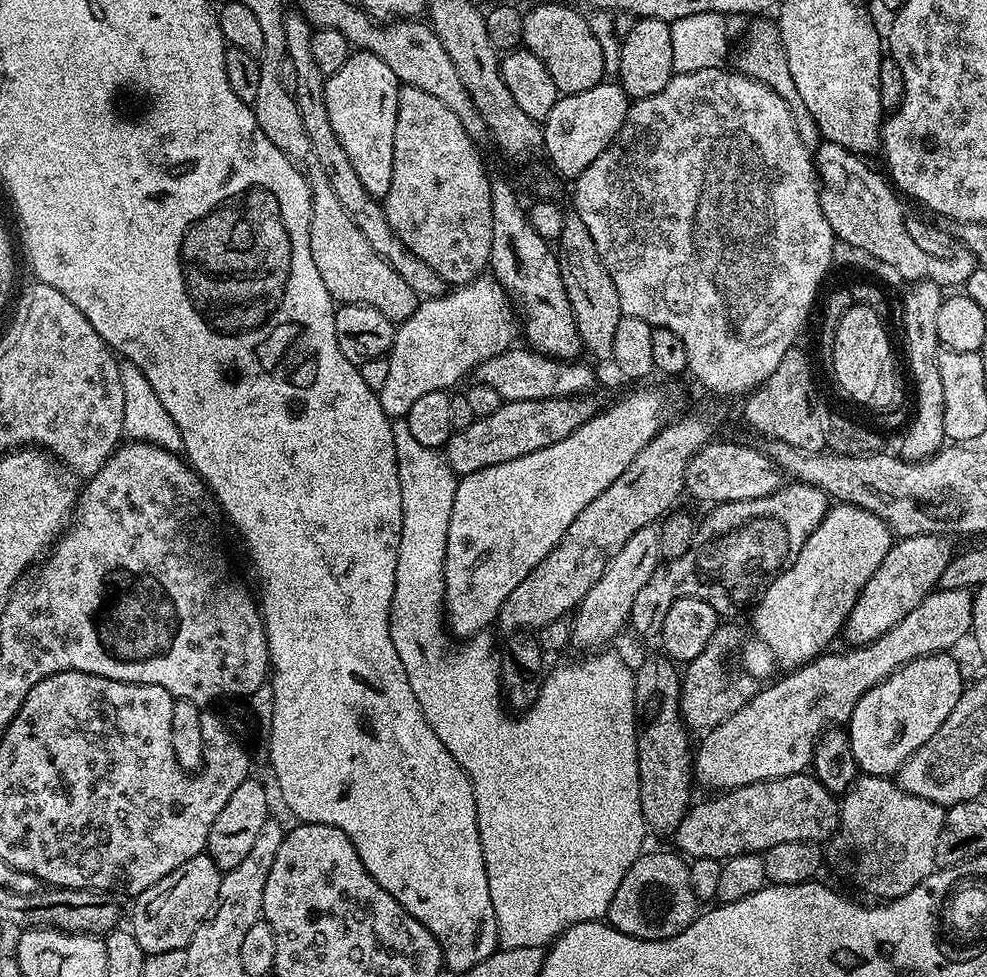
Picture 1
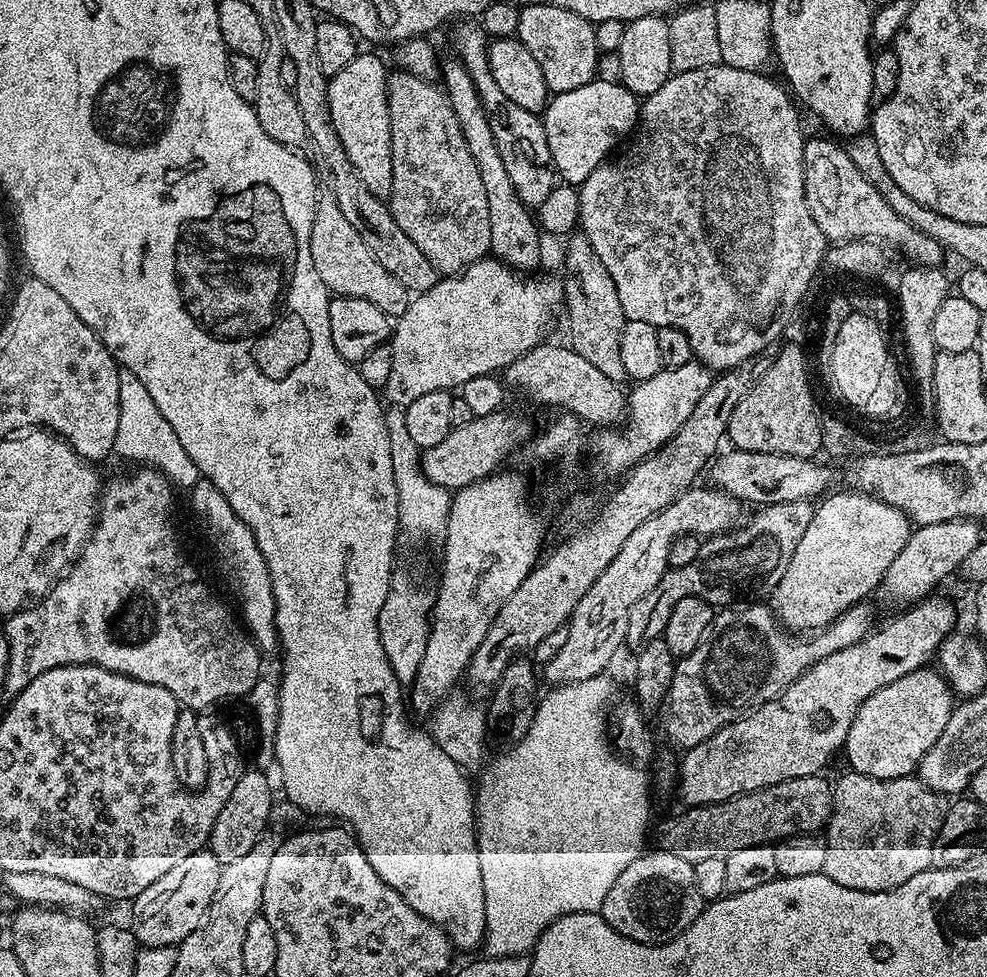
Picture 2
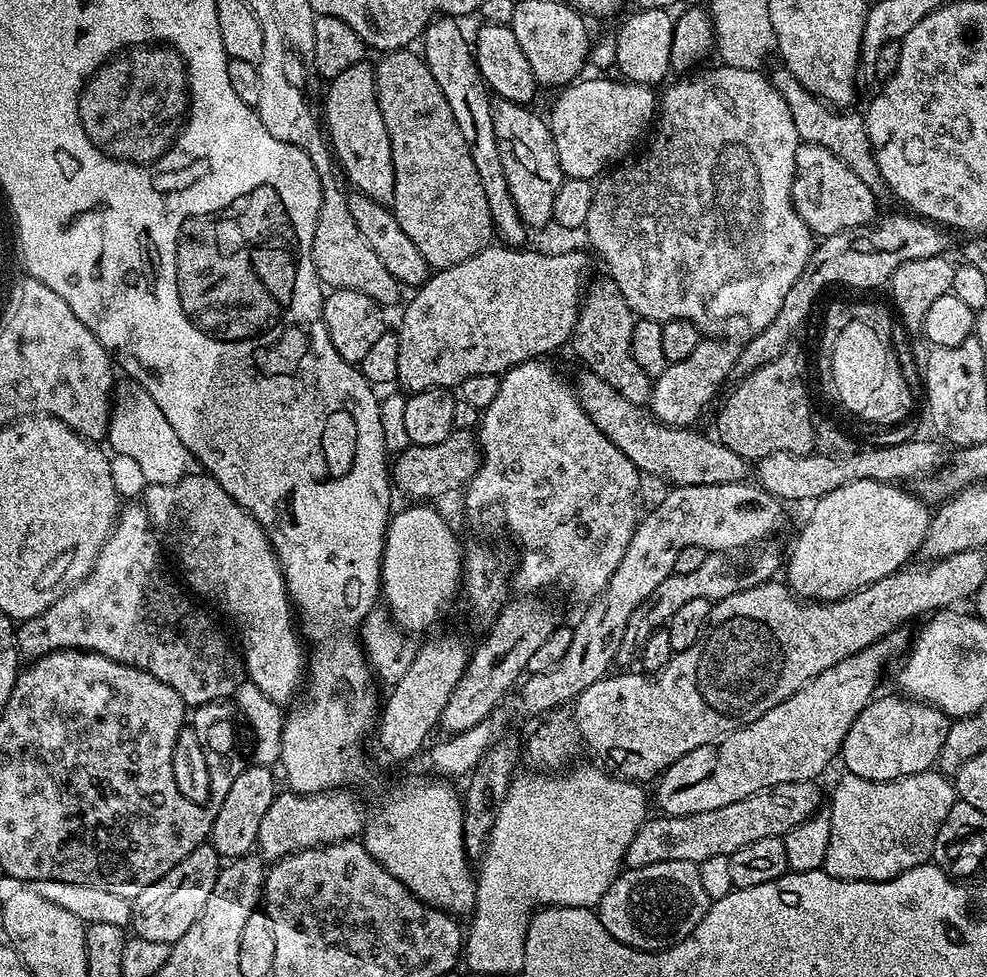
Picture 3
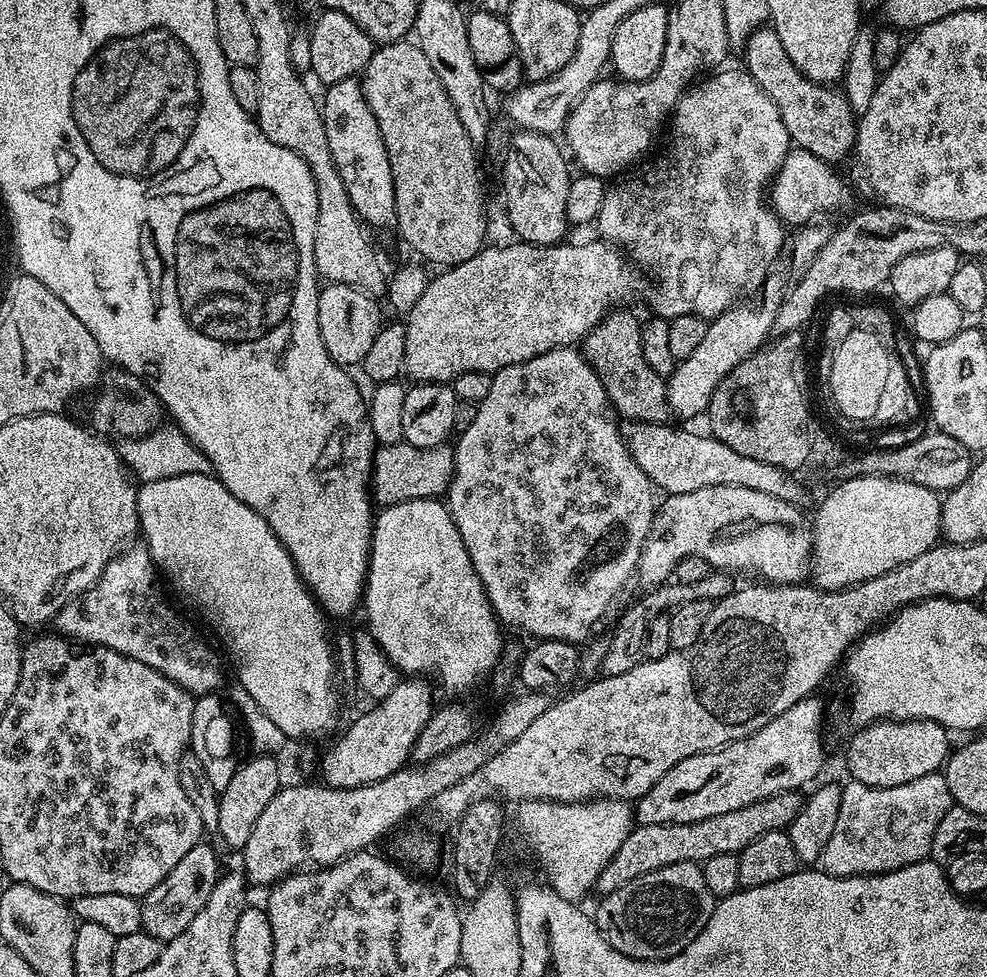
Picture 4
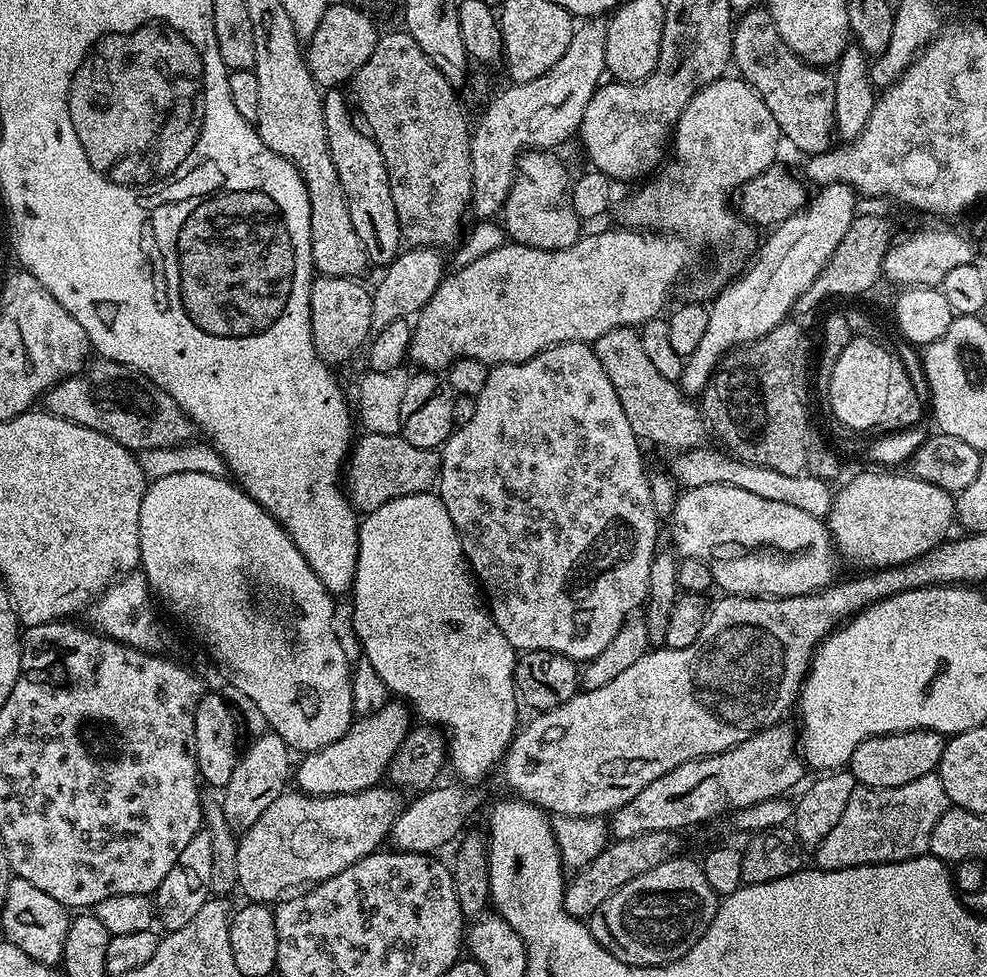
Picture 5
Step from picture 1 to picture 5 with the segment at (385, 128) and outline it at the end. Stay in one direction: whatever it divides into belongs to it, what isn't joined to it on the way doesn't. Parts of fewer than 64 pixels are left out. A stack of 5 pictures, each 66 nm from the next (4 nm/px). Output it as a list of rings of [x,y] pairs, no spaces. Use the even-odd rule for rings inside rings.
[[[328,90],[322,96],[324,129],[330,146],[330,158],[334,158],[334,170],[338,170],[338,178],[350,206],[350,222],[354,222],[354,230],[358,233],[358,238],[362,238],[364,248],[368,251],[369,265],[387,266],[396,259],[402,248],[398,210],[394,210],[394,198],[390,194],[390,174],[386,170],[382,150],[378,150],[376,141],[358,123],[353,105],[350,100],[348,105],[348,100],[342,93],[340,90]]]

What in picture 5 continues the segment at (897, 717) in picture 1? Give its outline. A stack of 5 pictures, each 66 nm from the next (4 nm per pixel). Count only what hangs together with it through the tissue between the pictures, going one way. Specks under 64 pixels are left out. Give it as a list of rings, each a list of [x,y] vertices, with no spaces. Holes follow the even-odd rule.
[[[916,728],[912,732],[897,732],[890,736],[871,736],[862,741],[858,750],[854,750],[850,771],[857,785],[865,788],[906,786],[906,782],[914,782],[914,778],[922,778],[939,769],[945,743],[941,733],[928,728]]]

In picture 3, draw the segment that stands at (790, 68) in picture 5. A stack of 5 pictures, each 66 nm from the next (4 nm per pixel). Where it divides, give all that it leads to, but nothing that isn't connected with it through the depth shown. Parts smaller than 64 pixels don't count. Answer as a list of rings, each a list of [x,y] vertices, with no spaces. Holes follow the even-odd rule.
[[[777,66],[770,72],[772,85],[782,94],[786,100],[786,106],[790,106],[790,118],[794,118],[794,130],[798,130],[801,141],[824,146],[846,164],[870,188],[870,192],[876,199],[881,209],[888,210],[894,204],[894,197],[890,186],[886,186],[886,178],[882,178],[882,170],[878,170],[878,162],[872,157],[872,143],[868,137],[868,131],[864,128],[864,117],[858,111],[837,110],[831,104],[825,104],[819,96],[810,94],[794,74],[783,66]]]

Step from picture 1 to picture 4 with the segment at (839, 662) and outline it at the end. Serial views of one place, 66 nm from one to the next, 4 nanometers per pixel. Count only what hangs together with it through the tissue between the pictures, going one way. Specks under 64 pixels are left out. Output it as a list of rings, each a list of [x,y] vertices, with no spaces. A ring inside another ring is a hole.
[[[819,695],[807,696],[805,700],[794,702],[790,710],[782,710],[778,718],[766,722],[762,730],[754,730],[741,740],[730,742],[726,746],[716,748],[712,752],[694,754],[690,758],[682,758],[678,766],[666,770],[658,782],[645,796],[641,796],[634,804],[634,820],[642,824],[681,824],[682,822],[702,822],[702,818],[714,818],[714,814],[730,814],[730,810],[742,810],[742,806],[750,806],[768,796],[780,792],[796,792],[803,784],[811,785],[820,767],[824,764],[824,704]]]

